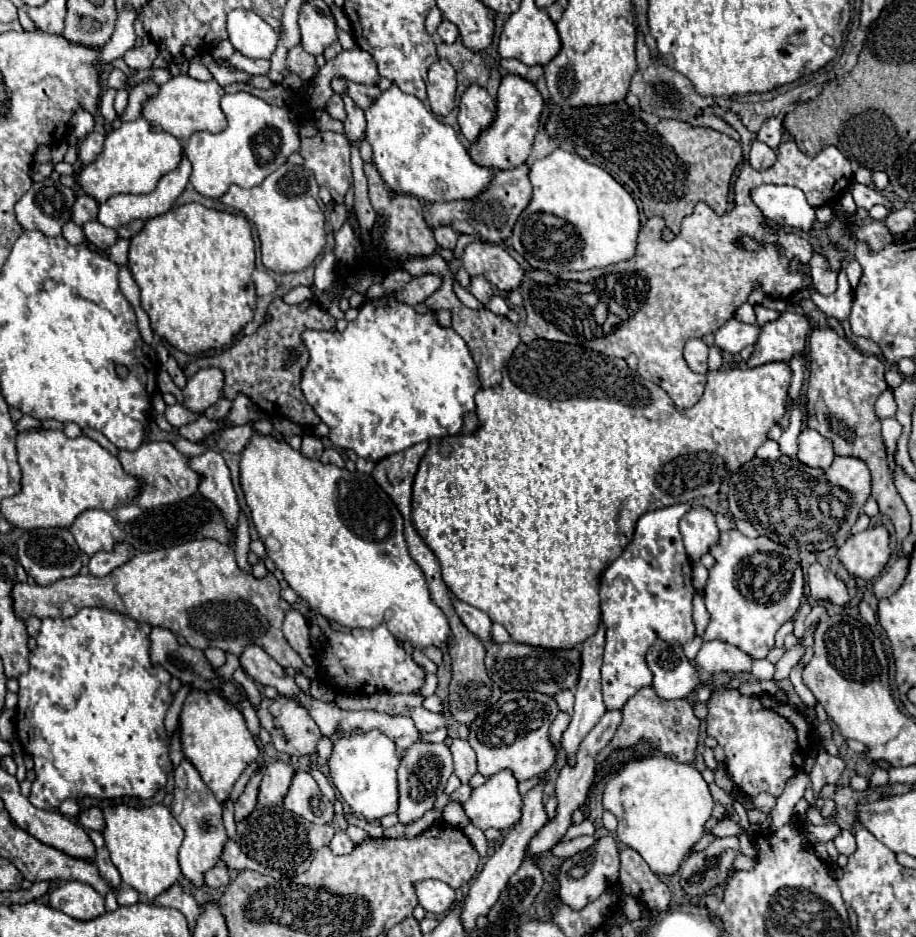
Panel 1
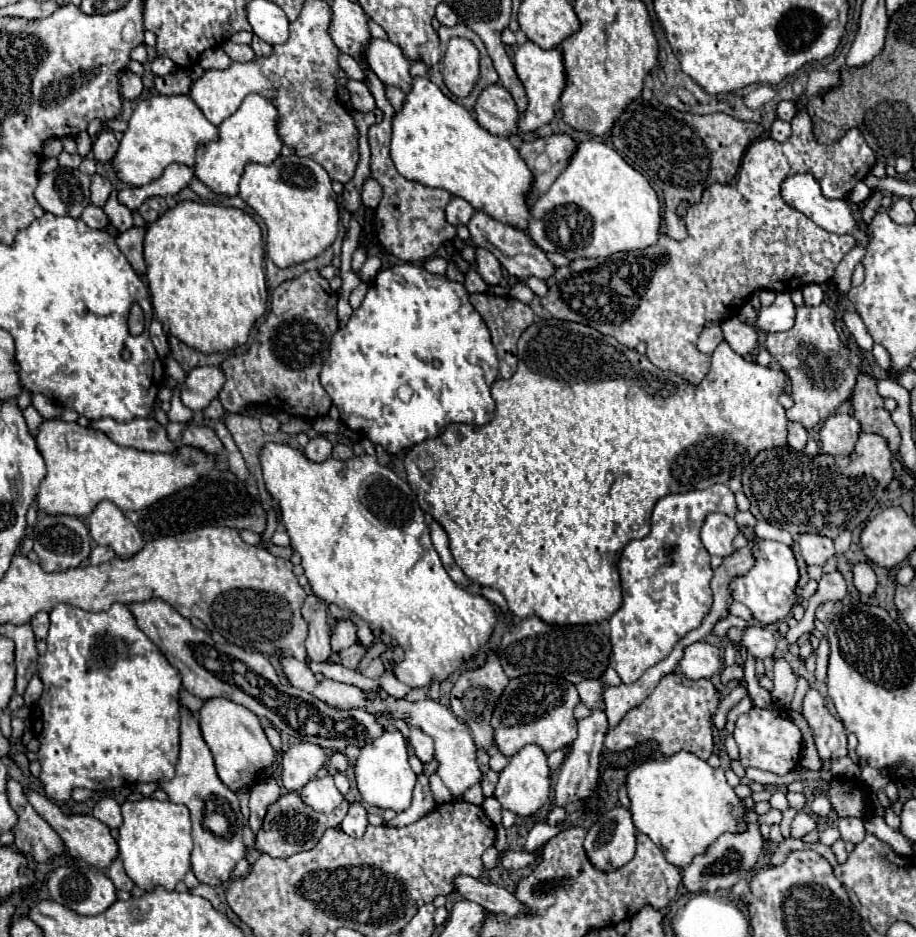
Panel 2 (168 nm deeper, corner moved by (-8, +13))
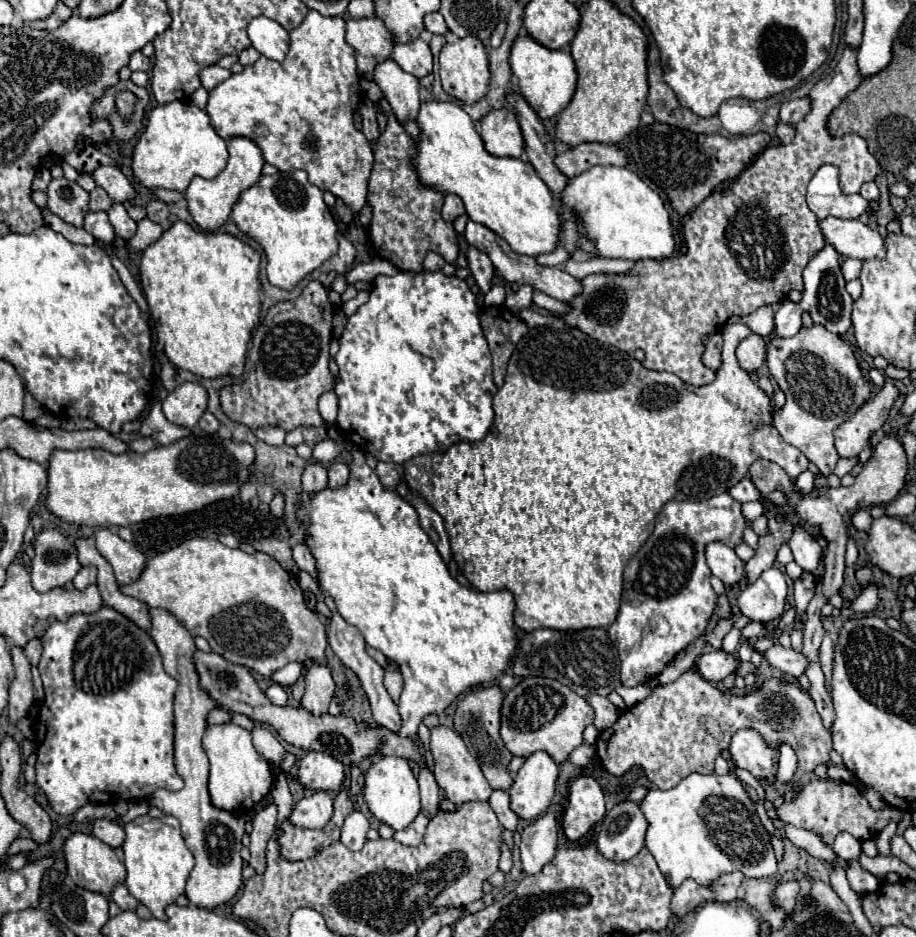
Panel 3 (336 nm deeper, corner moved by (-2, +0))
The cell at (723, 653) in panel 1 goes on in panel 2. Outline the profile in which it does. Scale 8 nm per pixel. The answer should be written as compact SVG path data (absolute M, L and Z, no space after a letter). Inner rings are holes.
M749 625L739 643L733 643L737 649L745 649L747 653L751 653L755 659L765 659L771 657L775 651L775 637L769 629L761 627L761 625Z

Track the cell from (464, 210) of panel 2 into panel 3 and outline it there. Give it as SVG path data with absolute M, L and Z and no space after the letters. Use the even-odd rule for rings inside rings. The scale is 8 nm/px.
M447 194L447 196L445 196L445 206L443 206L441 214L443 214L443 220L447 220L447 222L453 222L457 216L465 214L463 200L461 200L459 196L455 196L455 194Z

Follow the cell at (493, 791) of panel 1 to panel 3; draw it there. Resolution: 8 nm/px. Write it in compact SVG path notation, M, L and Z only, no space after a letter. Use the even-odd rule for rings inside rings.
M547 752L531 754L521 770L513 776L515 782L509 790L513 812L529 822L539 814L545 814L555 794L557 776L559 766Z

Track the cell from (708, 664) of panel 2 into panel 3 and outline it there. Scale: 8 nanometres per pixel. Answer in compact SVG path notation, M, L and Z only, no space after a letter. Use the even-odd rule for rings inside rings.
M713 650L709 654L703 654L701 660L697 662L697 670L701 676L709 682L721 682L725 676L735 674L739 668L739 658L737 654L729 654L725 650Z

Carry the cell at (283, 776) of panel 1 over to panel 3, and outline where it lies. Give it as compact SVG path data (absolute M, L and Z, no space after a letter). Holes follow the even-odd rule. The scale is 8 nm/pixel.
M307 752L299 760L299 782L305 788L337 792L345 780L345 766L327 752Z

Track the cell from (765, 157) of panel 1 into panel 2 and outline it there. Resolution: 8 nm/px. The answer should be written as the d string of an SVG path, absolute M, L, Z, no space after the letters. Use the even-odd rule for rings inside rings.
M775 119L775 123L771 125L771 131L769 131L769 137L783 143L791 137L791 125L787 121L781 121L781 119Z

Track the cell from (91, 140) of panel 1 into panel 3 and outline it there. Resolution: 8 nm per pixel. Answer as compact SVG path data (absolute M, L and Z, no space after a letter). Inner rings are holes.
M99 166L91 176L97 182L97 186L107 190L113 202L125 202L135 198L135 188L131 180L115 166Z

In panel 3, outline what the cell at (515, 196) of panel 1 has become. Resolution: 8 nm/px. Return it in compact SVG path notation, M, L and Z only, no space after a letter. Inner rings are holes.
M587 142L579 144L575 148L567 148L563 154L557 154L555 164L557 168L567 174L569 178L575 178L577 174L589 170L595 164L601 166L627 166L627 154L619 150L613 144L599 144L599 142Z

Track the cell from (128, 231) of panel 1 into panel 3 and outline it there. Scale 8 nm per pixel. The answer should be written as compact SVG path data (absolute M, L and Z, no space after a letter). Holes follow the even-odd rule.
M153 200L147 204L147 218L159 224L167 224L167 216L169 216L169 204L161 202L161 200Z

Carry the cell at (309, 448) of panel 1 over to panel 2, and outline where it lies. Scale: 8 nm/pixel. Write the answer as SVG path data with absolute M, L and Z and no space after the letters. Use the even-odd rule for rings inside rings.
M317 435L317 437L309 439L309 443L305 445L303 451L305 451L305 455L307 455L311 461L321 463L321 461L325 461L325 459L331 455L331 449L333 449L331 441L329 441L325 435Z

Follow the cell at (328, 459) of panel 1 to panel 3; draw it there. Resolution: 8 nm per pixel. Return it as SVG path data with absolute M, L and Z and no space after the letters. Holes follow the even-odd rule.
M333 462L329 466L329 486L341 488L347 486L347 482L349 482L349 466L343 462Z

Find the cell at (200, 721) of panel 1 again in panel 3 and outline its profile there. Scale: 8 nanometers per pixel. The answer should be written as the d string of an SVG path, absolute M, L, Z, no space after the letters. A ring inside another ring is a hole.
M229 722L221 726L209 726L203 736L203 748L211 762L209 772L209 796L215 808L243 814L261 802L273 788L273 770L269 762L255 750L251 732Z

